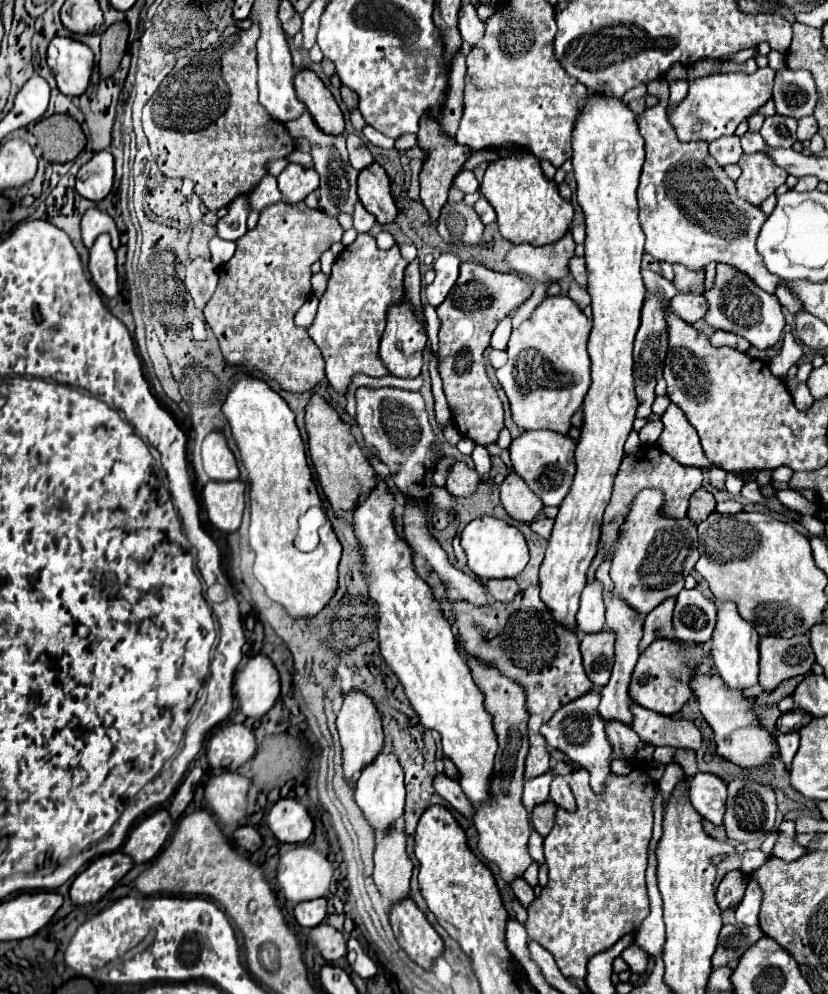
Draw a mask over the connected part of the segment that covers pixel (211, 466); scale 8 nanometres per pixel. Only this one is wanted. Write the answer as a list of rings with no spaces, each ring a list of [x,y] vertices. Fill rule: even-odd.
[[[213,431],[203,441],[203,469],[211,481],[235,481],[239,469],[223,433]]]

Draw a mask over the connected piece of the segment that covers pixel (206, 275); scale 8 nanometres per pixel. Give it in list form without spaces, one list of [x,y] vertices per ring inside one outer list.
[[[205,259],[191,261],[191,265],[187,267],[185,287],[189,289],[195,307],[203,309],[217,287],[217,267]]]

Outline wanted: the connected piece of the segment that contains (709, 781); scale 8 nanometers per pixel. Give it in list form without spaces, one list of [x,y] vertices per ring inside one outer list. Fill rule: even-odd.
[[[697,773],[689,781],[689,799],[693,807],[711,823],[721,825],[725,813],[727,783],[713,773]]]

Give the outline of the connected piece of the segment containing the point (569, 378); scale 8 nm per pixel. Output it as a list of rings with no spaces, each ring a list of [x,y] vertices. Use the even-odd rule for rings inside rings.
[[[567,295],[545,297],[531,317],[511,333],[507,347],[509,361],[497,369],[497,379],[509,397],[513,421],[521,429],[569,431],[571,417],[581,407],[591,383],[587,355],[589,333],[591,321]]]

